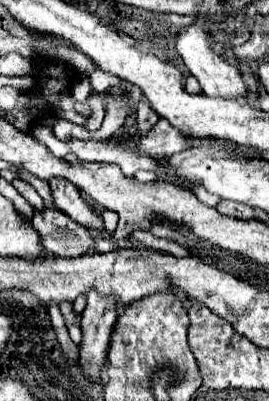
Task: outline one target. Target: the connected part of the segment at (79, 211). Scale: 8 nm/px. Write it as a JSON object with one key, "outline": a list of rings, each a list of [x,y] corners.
{"outline":[[[51,179],[49,185],[53,189],[55,205],[63,213],[67,213],[73,221],[77,221],[85,227],[101,227],[103,221],[91,213],[89,205],[83,201],[79,189],[73,183],[69,183],[67,179]]]}

